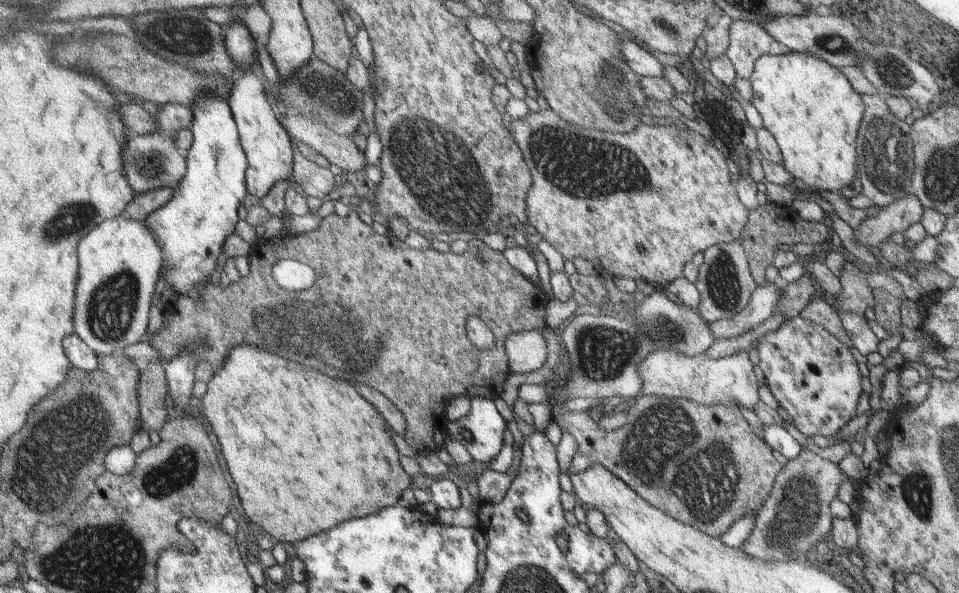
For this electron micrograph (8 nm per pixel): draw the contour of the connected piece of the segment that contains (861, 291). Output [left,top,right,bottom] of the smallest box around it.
[834,262,906,316]

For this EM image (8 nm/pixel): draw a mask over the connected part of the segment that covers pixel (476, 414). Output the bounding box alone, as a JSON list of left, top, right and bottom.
[447,397,505,465]

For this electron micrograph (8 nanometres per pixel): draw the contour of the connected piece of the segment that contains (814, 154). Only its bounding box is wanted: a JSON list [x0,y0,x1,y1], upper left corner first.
[750,52,865,192]

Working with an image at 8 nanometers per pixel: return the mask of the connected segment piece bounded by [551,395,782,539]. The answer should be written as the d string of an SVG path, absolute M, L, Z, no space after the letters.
M640 395L634 406L626 410L626 424L614 430L600 428L590 418L588 411L565 414L559 403L551 406L562 415L556 423L578 442L578 454L584 454L591 461L611 469L651 505L708 536L720 539L739 520L748 519L752 512L756 512L756 516L770 496L778 472L782 470L782 464L773 456L770 446L754 433L736 406L706 405L686 399Z

